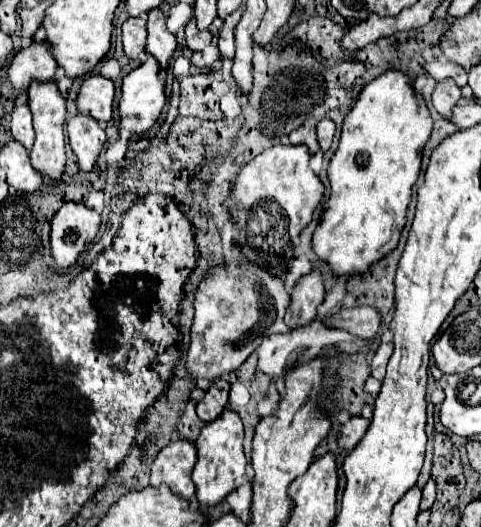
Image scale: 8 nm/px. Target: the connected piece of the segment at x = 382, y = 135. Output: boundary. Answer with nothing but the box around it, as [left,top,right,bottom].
[311,71,431,277]

